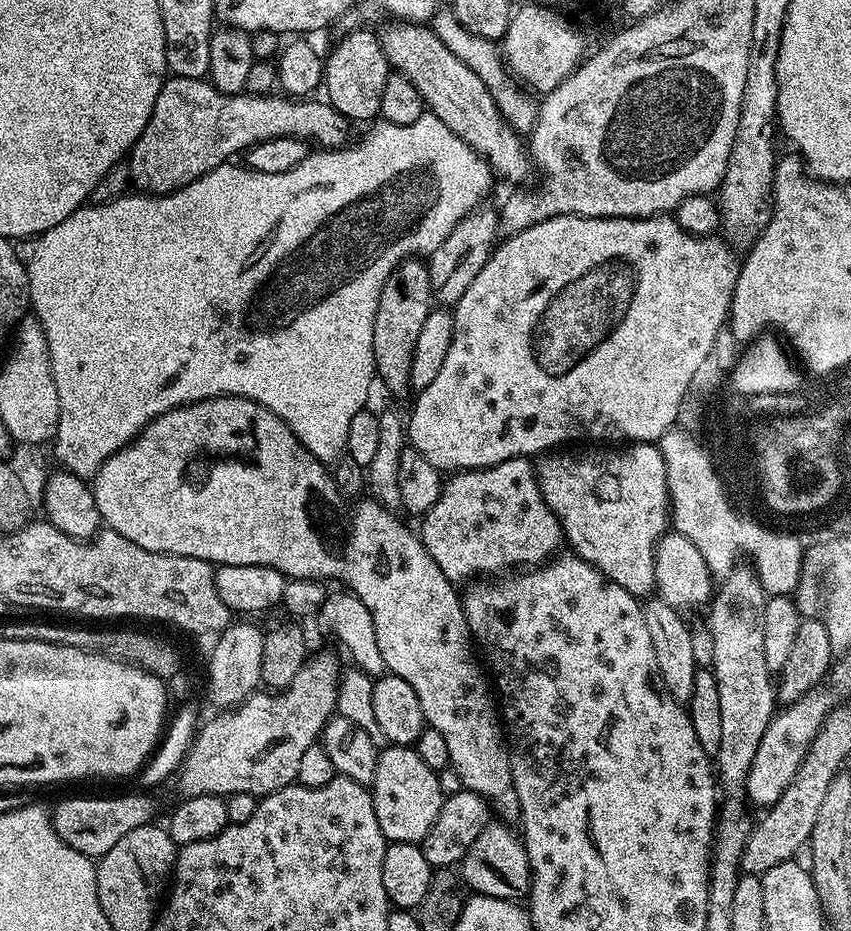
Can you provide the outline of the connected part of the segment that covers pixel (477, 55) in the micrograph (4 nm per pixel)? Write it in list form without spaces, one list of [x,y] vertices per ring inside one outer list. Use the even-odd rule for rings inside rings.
[[[451,10],[437,11],[430,20],[430,27],[438,34],[438,38],[442,38],[446,50],[450,50],[450,54],[454,54],[454,58],[462,58],[462,62],[466,62],[466,66],[470,66],[470,70],[474,70],[474,74],[478,74],[478,78],[482,78],[482,82],[486,82],[490,94],[496,100],[501,116],[517,132],[521,134],[531,133],[536,124],[537,101],[535,99],[532,101],[533,97],[527,91],[519,90],[520,92],[516,92],[517,85],[504,63],[504,57],[497,41],[478,38],[474,34],[470,34],[470,30],[466,30],[460,25],[458,18]]]

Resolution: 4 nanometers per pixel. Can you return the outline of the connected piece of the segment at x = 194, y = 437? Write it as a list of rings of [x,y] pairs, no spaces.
[[[218,395],[209,400],[199,400],[193,404],[183,404],[180,408],[171,408],[166,414],[151,420],[135,436],[128,447],[119,448],[114,455],[106,458],[104,464],[97,470],[90,487],[100,511],[101,521],[107,527],[113,528],[118,534],[122,534],[122,538],[130,538],[130,542],[142,546],[142,550],[207,560],[213,566],[221,564],[229,564],[230,566],[270,566],[282,573],[285,578],[294,580],[316,580],[321,582],[341,580],[345,584],[341,585],[353,596],[360,599],[362,605],[366,606],[366,609],[373,616],[378,653],[382,656],[385,669],[391,675],[410,682],[414,694],[418,694],[418,702],[422,702],[427,727],[438,730],[438,734],[442,734],[442,738],[446,738],[446,746],[450,749],[450,767],[458,774],[461,785],[467,791],[478,794],[483,800],[489,801],[491,811],[495,815],[497,812],[500,815],[497,817],[501,821],[519,821],[520,803],[518,802],[518,794],[512,788],[512,768],[508,764],[508,749],[505,741],[501,737],[500,740],[496,737],[499,732],[500,735],[502,732],[502,720],[498,715],[498,704],[494,699],[489,677],[486,675],[485,669],[478,663],[478,656],[474,651],[474,641],[464,617],[464,606],[461,597],[458,595],[457,585],[448,580],[446,574],[442,574],[442,570],[438,570],[438,562],[434,562],[434,558],[430,558],[430,554],[419,535],[413,529],[411,532],[396,517],[397,513],[393,509],[384,507],[376,499],[364,498],[359,501],[360,529],[356,532],[356,540],[347,540],[344,537],[344,524],[340,521],[339,514],[336,513],[336,503],[340,504],[342,499],[336,491],[336,484],[330,475],[329,469],[321,464],[318,458],[314,458],[314,454],[310,454],[306,450],[306,446],[302,446],[302,442],[298,442],[298,438],[292,433],[290,426],[286,426],[286,422],[282,422],[282,418],[278,418],[278,414],[266,410],[266,406],[262,406],[258,402],[247,400],[241,396]]]

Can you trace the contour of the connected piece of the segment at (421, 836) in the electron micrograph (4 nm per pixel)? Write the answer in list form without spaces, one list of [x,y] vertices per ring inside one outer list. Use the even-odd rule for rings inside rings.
[[[384,746],[376,757],[376,769],[370,785],[374,814],[382,826],[385,840],[394,844],[419,844],[426,838],[438,810],[444,805],[445,792],[438,786],[436,772],[418,758],[415,747]]]

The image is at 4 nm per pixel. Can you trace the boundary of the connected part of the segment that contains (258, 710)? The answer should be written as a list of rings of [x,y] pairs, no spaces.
[[[320,652],[309,655],[305,660],[302,670],[298,670],[298,674],[294,674],[294,682],[290,682],[290,686],[286,689],[277,691],[273,694],[268,690],[257,690],[248,696],[241,704],[236,705],[231,710],[221,711],[216,714],[213,720],[208,720],[199,725],[198,731],[195,733],[195,739],[192,741],[191,748],[188,750],[183,763],[178,769],[178,777],[180,776],[180,796],[187,798],[189,796],[222,796],[230,797],[236,792],[242,794],[250,794],[257,798],[263,798],[270,792],[276,792],[279,788],[286,788],[289,784],[296,780],[298,774],[298,762],[302,758],[302,753],[310,750],[312,744],[317,743],[318,737],[324,731],[324,725],[332,719],[336,712],[336,695],[338,694],[338,686],[340,685],[340,674],[342,671],[342,664],[336,661],[336,656],[332,652]]]

